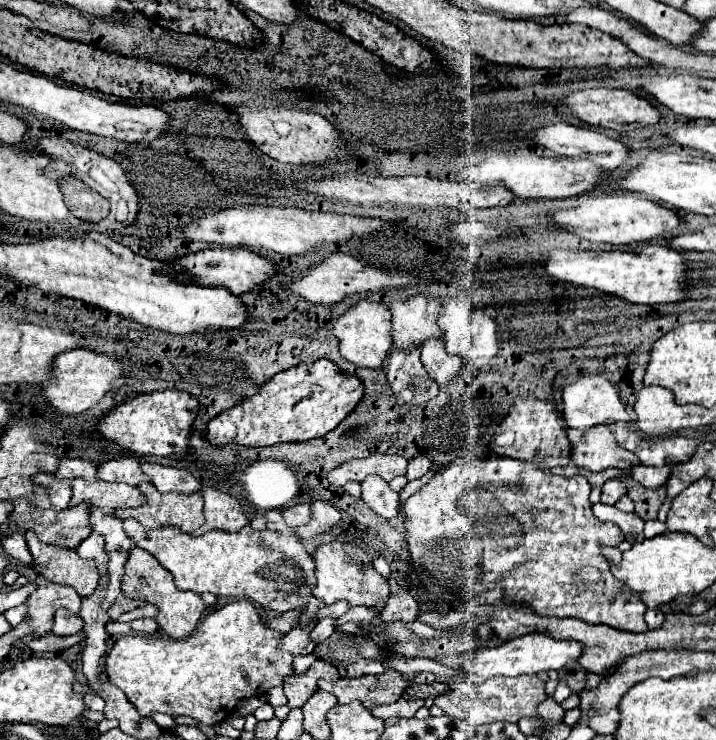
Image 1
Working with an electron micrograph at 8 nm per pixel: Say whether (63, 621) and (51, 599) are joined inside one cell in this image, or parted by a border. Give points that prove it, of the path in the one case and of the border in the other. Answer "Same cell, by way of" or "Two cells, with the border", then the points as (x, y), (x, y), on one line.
Two cells, with the border (52, 632), (54, 615), (59, 608), (66, 608), (70, 613), (79, 614)

